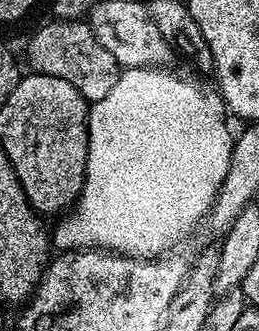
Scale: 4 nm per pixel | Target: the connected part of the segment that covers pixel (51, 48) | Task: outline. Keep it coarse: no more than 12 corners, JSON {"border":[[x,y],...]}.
{"border":[[84,21],[48,23],[28,43],[38,75],[70,81],[89,104],[120,64]]}

